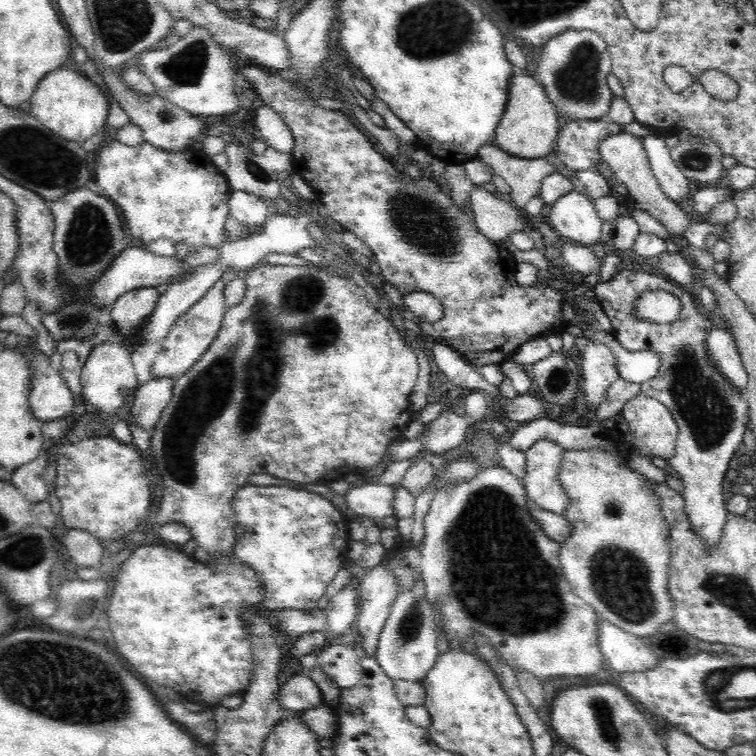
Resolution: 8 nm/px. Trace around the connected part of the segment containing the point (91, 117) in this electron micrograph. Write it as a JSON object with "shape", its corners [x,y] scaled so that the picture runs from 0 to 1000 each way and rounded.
{"shape":[[[95,86],[87,90],[63,95],[49,111],[48,119],[40,130],[41,152],[48,155],[61,169],[79,177],[87,185],[111,188],[126,177],[138,175],[140,155],[143,153],[143,130],[138,126],[136,116]]]}

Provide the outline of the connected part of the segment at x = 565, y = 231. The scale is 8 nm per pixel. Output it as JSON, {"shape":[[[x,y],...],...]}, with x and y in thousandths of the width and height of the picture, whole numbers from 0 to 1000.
{"shape":[[[761,251],[730,270],[724,290],[754,320],[780,329],[795,321],[798,291],[782,265]]]}

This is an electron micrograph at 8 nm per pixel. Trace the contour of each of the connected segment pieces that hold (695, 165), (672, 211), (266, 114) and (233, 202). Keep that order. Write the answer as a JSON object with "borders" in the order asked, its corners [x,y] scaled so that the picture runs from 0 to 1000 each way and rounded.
{"borders":[[[[913,180],[913,187],[899,187],[888,196],[889,212],[910,239],[925,241],[926,246],[944,246],[960,229],[954,217],[955,200],[938,183]]],[[[817,175],[813,180],[807,180],[794,185],[794,205],[796,212],[804,216],[807,224],[815,230],[817,237],[828,245],[831,255],[833,257],[833,266],[839,276],[856,279],[857,283],[868,290],[884,307],[885,320],[892,321],[897,327],[898,335],[902,333],[903,327],[911,325],[907,315],[905,315],[905,307],[915,299],[919,294],[937,294],[937,296],[963,296],[974,290],[974,271],[967,265],[951,270],[947,272],[934,288],[921,288],[917,283],[911,282],[907,276],[897,274],[894,269],[886,266],[876,249],[870,238],[865,234],[864,225],[852,196],[851,181],[835,180],[833,177],[825,177]]],[[[354,139],[340,143],[335,153],[336,175],[368,201],[385,204],[389,196],[388,177],[373,152]]],[[[307,253],[302,265],[304,287],[336,302],[348,298],[360,283],[360,274],[348,263],[341,263],[323,253]]]]}

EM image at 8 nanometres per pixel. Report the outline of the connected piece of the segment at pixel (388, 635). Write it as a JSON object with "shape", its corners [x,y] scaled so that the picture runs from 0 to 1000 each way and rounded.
{"shape":[[[553,763],[541,782],[529,784],[524,790],[503,837],[500,860],[493,870],[500,874],[503,882],[509,886],[511,894],[519,901],[533,898],[557,903],[581,870],[574,808],[561,786],[561,769]]]}

